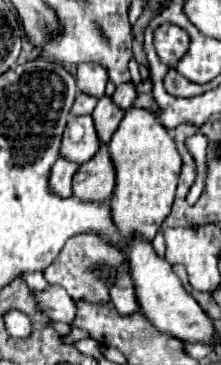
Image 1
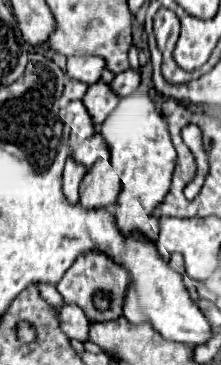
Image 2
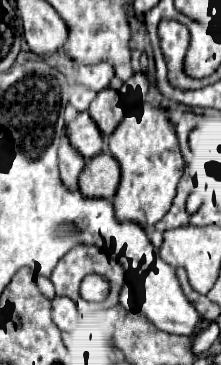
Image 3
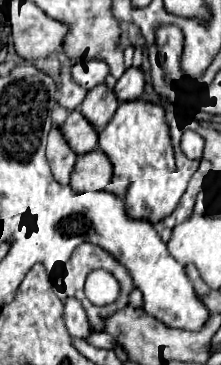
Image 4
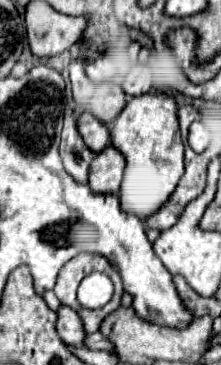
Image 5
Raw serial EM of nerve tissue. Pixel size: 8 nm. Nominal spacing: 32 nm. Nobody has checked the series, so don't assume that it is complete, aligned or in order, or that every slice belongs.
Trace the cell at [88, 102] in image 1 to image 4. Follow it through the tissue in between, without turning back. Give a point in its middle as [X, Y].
[73, 95]

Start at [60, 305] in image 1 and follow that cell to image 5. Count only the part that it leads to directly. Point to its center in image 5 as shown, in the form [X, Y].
[70, 328]

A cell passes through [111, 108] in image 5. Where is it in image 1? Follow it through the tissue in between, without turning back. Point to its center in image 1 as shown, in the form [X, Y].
[108, 117]

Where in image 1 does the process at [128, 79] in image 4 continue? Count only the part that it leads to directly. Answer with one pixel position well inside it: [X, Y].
[125, 95]

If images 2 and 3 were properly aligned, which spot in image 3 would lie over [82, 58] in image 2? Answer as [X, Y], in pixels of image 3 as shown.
[90, 66]

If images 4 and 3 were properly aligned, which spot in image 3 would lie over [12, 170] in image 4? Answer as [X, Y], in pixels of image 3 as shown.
[22, 163]

